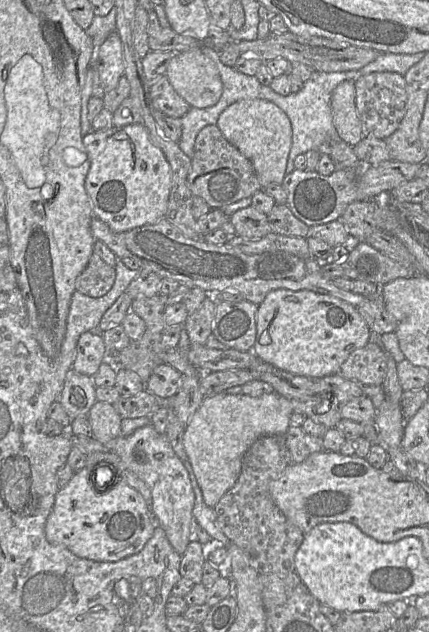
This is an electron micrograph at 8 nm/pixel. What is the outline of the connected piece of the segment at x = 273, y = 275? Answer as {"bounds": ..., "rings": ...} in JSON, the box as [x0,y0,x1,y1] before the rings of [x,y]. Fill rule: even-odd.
{"bounds":[90,216,367,307],"rings":[[[93,216],[90,230],[94,239],[106,244],[118,259],[137,257],[141,268],[150,269],[162,279],[175,280],[190,288],[197,287],[212,295],[225,289],[235,289],[245,300],[256,305],[260,305],[268,292],[274,289],[309,290],[331,295],[355,307],[367,299],[361,294],[336,287],[332,280],[322,275],[321,262],[314,258],[300,258],[286,252],[246,254],[225,244],[214,245],[204,240],[193,240],[164,217],[155,224],[115,233]]]}

